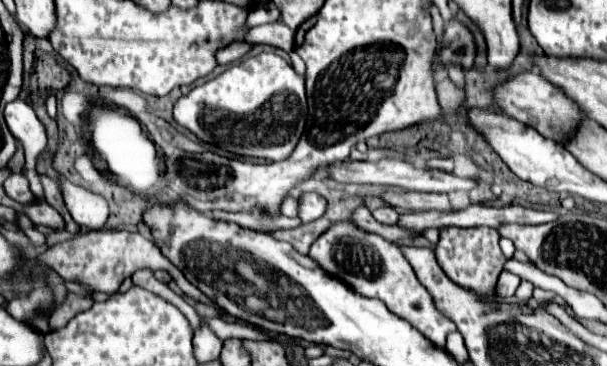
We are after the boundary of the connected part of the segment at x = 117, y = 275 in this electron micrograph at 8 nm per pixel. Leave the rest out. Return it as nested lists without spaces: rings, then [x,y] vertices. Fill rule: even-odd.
[[[89,231],[89,233],[79,233],[75,235],[73,241],[65,241],[65,243],[57,243],[55,247],[49,247],[45,253],[41,253],[37,259],[35,259],[37,265],[49,265],[51,269],[55,269],[65,281],[69,283],[79,283],[79,285],[85,285],[89,289],[93,289],[95,293],[107,293],[107,295],[113,295],[119,291],[119,285],[131,277],[135,271],[139,269],[151,269],[151,271],[157,271],[157,269],[163,269],[171,275],[171,279],[177,283],[177,287],[191,299],[199,301],[199,303],[205,303],[213,309],[217,309],[219,317],[227,323],[243,323],[243,325],[249,325],[247,321],[241,321],[229,313],[225,313],[223,309],[219,309],[217,303],[213,303],[209,297],[205,297],[195,285],[191,285],[185,275],[173,267],[167,257],[157,249],[157,245],[149,239],[145,239],[143,235],[139,233],[131,233],[131,231]]]

